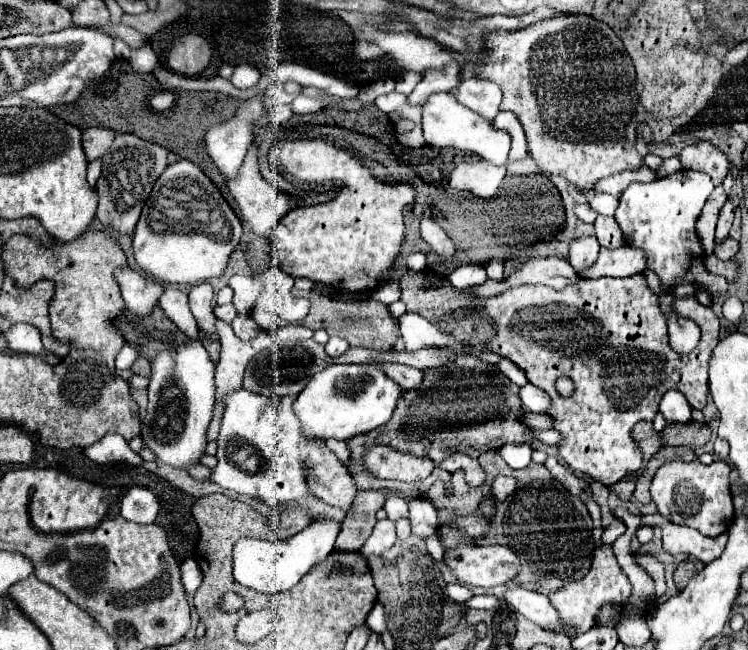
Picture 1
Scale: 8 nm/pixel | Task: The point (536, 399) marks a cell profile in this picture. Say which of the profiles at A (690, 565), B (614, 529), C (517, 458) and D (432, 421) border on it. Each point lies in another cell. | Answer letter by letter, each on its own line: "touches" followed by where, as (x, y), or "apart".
A: apart
B: apart
C: apart
D: touches (520, 399)

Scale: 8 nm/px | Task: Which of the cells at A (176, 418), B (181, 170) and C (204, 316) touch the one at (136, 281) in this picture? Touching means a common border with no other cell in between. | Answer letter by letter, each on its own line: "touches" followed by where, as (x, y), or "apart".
A: touches (160, 295)
B: touches (154, 278)
C: apart

